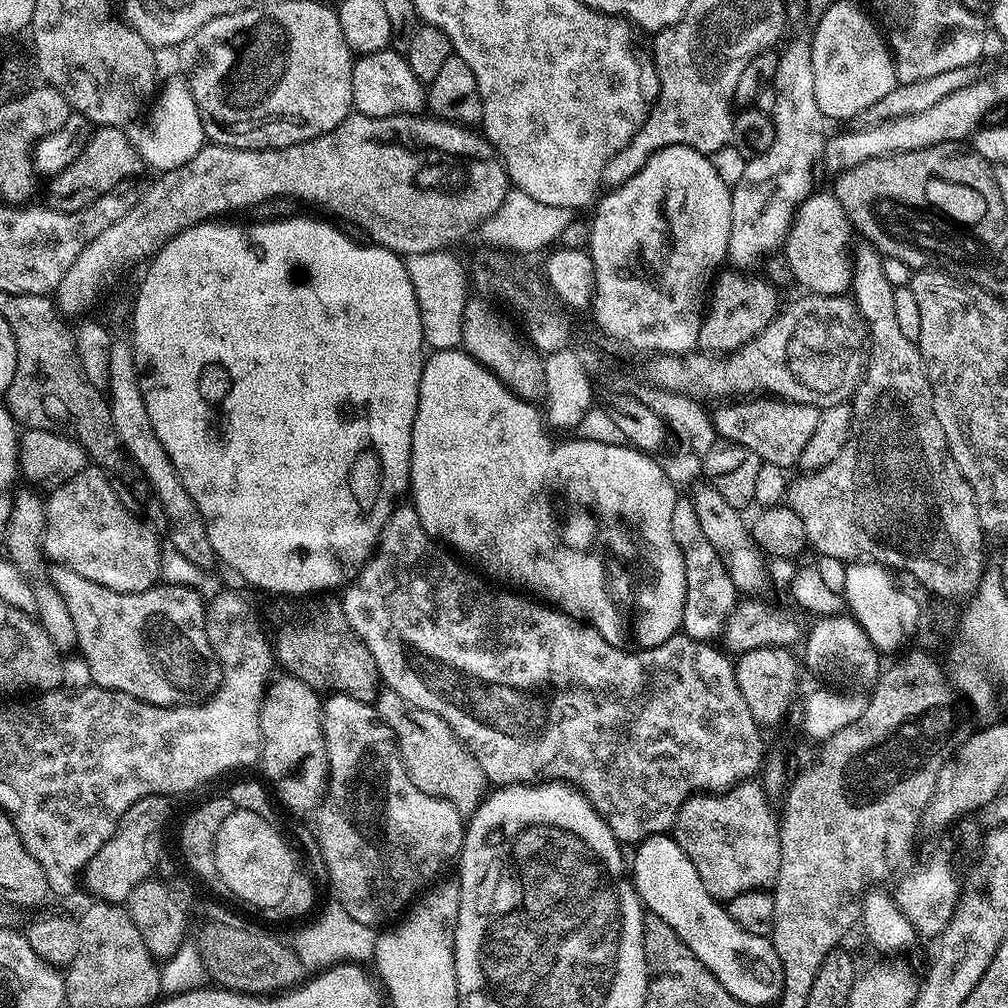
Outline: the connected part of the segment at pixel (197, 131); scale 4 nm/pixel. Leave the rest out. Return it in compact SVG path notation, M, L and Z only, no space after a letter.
M183 75L172 76L165 84L163 81L162 87L154 97L154 103L147 109L143 120L144 128L134 132L134 143L138 154L149 169L174 168L177 164L185 164L187 160L194 158L196 152L200 151L202 129L198 106L194 102L194 94L190 90L188 81Z

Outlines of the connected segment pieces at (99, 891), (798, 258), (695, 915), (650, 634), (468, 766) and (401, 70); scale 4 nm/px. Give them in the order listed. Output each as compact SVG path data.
M147 796L134 802L134 806L130 806L120 819L116 833L102 846L102 850L98 850L98 854L94 854L94 858L90 858L82 873L82 884L96 895L93 897L97 901L120 904L127 901L128 895L142 881L149 879L148 867L153 867L154 860L152 856L148 857L148 847L156 831L164 824L164 804L166 800L163 796Z
M813 191L797 210L782 249L783 256L790 262L790 270L794 270L796 284L809 288L807 291L817 296L845 295L852 286L852 236L854 229L836 195L831 191Z
M671 835L650 836L641 840L635 852L636 857L630 860L630 879L641 905L675 930L678 938L694 950L698 962L702 962L702 966L706 966L706 970L710 970L710 974L726 986L731 996L749 1006L775 1005L784 987L784 975L771 939L746 934L746 930L730 918L727 907L714 906L712 895L706 886L702 886L698 870L694 870L694 862L686 858Z
M464 350L433 351L424 361L418 390L418 410L412 431L412 475L410 477L412 500L410 504L415 508L420 524L429 536L439 538L461 557L464 555L465 561L473 560L477 564L475 567L485 577L497 576L498 579L508 583L505 585L516 590L523 590L528 594L535 594L541 601L567 612L574 619L591 624L593 628L600 631L602 638L606 638L606 642L623 645L628 632L632 632L632 640L636 643L633 645L640 648L653 648L666 642L681 631L686 602L686 566L682 558L682 550L678 542L674 540L674 530L670 526L670 518L674 514L674 506L678 499L677 485L672 484L670 478L666 478L664 465L659 459L652 460L656 458L647 452L641 452L639 448L624 444L603 445L601 442L579 438L555 444L544 433L546 424L541 417L541 421L536 417L536 408L535 403L516 396L489 368L481 365Z
M391 690L381 691L374 707L381 724L392 729L396 736L396 744L400 747L400 757L410 782L414 782L418 790L450 802L450 806L462 814L474 813L486 798L490 781L478 758L474 758L472 751L457 738L451 726L438 718L438 714L430 714L430 710L422 710L422 706L406 702Z
M385 50L361 55L352 65L352 107L363 116L410 116L426 108L426 84L410 70L399 52Z

